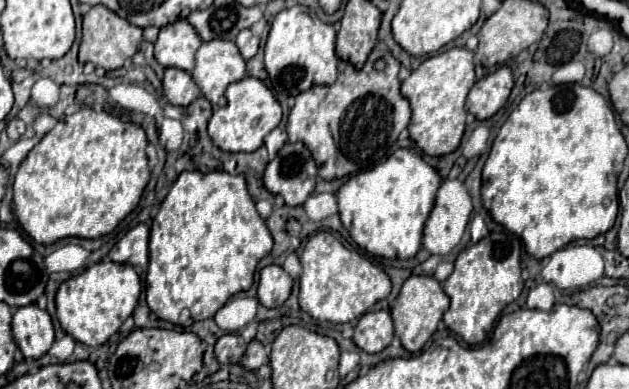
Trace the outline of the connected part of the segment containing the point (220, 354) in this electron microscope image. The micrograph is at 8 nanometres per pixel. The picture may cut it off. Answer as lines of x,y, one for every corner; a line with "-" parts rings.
227,332
217,340
215,356
221,364
237,364
239,358
243,356
245,348
247,348
247,342
239,334

